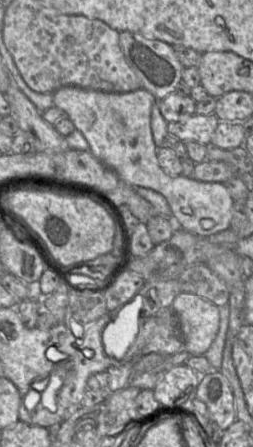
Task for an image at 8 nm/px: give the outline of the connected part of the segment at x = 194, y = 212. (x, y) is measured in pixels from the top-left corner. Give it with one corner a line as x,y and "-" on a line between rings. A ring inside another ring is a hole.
64,86
53,93
54,106
62,109
83,134
92,155
114,171
122,183
148,188
164,196
176,226
202,237
230,228
234,200
223,183
170,176
160,167
151,130
152,107
157,101
144,88
115,93

